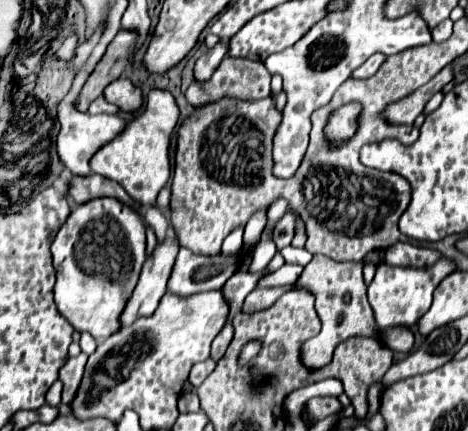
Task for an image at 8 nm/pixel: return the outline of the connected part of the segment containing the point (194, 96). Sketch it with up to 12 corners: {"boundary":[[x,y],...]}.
{"boundary":[[226,56],[210,82],[193,81],[186,100],[198,108],[218,96],[272,98],[264,62]]}

